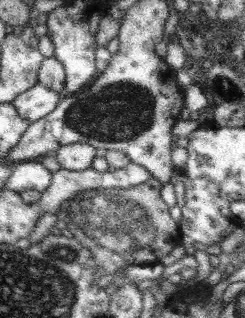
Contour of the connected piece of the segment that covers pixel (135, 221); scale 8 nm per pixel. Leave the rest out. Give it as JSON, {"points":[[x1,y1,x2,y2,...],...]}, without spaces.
{"points":[[152,177,148,182,127,189,88,189,78,191,60,206,56,216,67,220,66,228,60,231,92,252,98,264,96,284,100,288,105,290,113,281,110,274,124,265,160,263,168,254,183,250,178,223,170,217,168,204,161,197,162,186,160,180]]}

